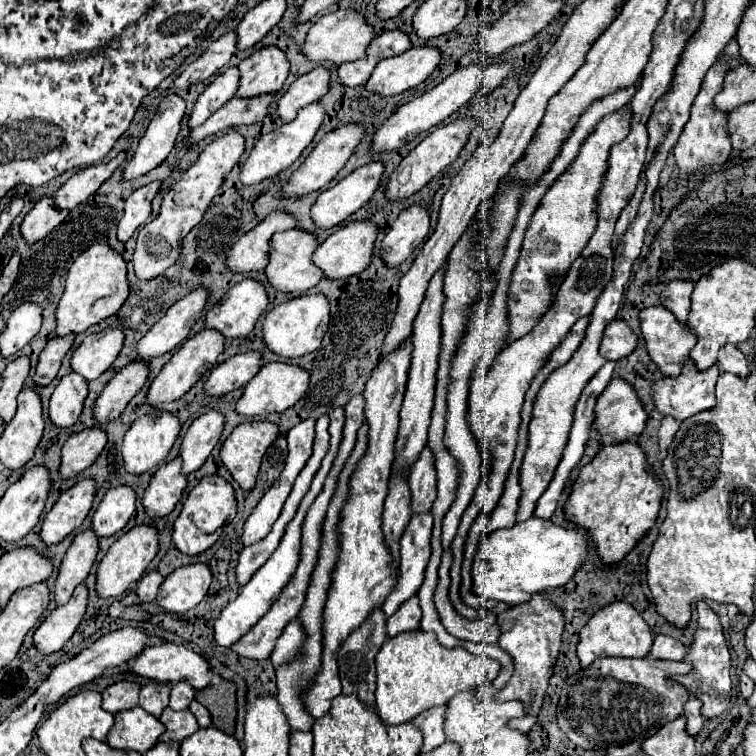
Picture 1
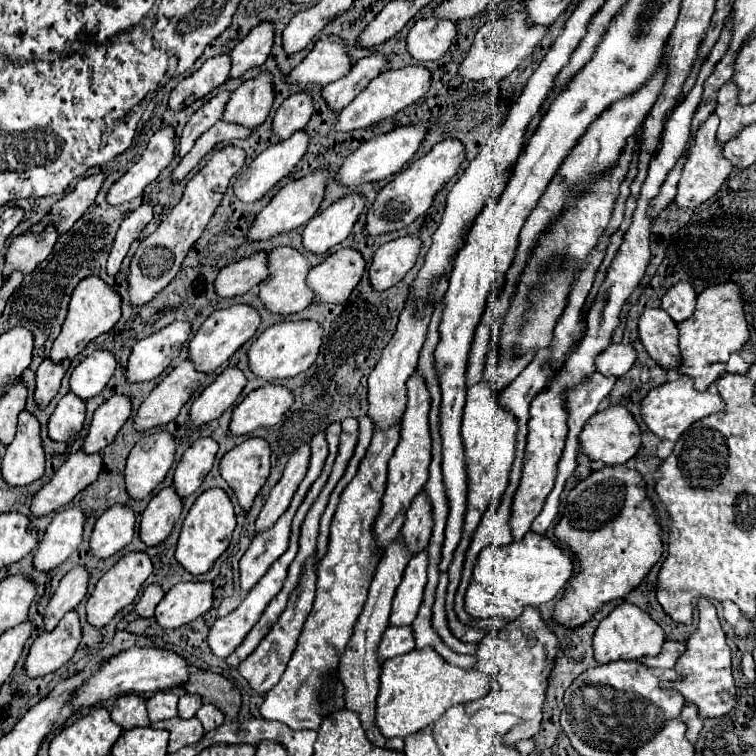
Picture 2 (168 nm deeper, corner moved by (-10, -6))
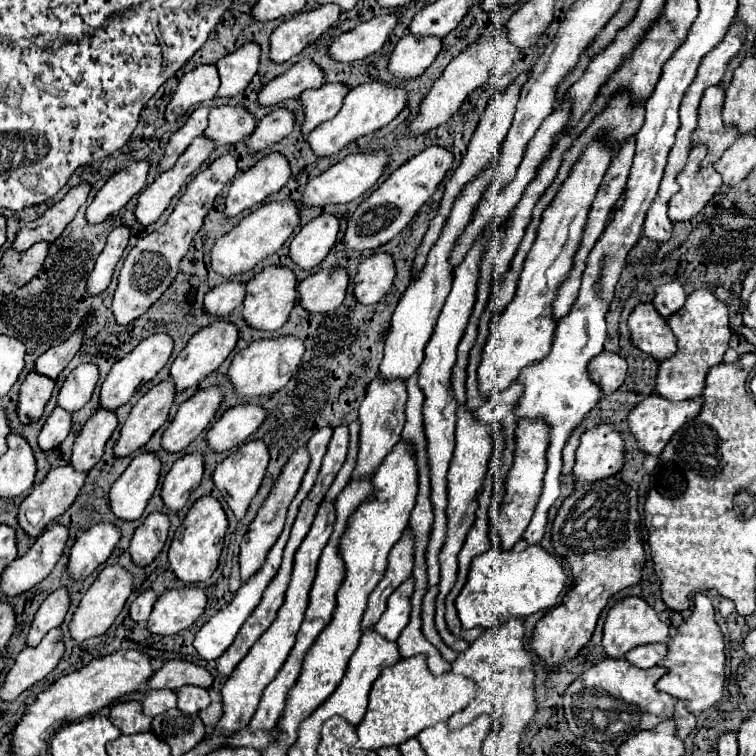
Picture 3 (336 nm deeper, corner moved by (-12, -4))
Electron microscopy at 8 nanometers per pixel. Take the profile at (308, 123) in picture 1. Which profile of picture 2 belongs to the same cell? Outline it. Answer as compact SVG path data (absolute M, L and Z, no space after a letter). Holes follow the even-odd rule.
M298 130L288 140L280 140L268 146L254 162L244 168L234 184L234 194L242 202L254 202L262 198L280 178L288 176L292 168L304 158L310 144L310 134Z

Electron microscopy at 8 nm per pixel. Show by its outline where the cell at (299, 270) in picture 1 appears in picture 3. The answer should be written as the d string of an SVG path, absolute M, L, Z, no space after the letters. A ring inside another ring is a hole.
M268 266L262 272L258 272L252 280L246 282L246 298L242 302L242 318L254 330L274 332L282 324L286 324L290 310L296 302L296 296L298 296L298 292L296 292L294 274L282 266Z

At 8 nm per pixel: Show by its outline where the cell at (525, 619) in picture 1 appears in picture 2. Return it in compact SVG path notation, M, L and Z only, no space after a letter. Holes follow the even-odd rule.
M528 606L516 620L508 622L502 630L498 630L492 636L486 636L480 642L480 648L476 652L478 664L476 668L482 670L484 664L494 664L498 668L496 674L492 674L494 684L498 690L488 692L486 696L466 704L466 712L474 714L482 708L492 708L494 712L508 712L520 716L524 722L516 728L512 728L504 738L506 744L516 744L522 738L532 738L540 730L542 722L542 704L546 700L546 690L548 690L548 678L556 662L556 652L558 652L560 640L552 632L552 628L544 622L542 614L538 608Z

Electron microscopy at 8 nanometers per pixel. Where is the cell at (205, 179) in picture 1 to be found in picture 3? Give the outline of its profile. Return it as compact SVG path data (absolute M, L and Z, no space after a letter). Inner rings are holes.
M230 154L216 158L206 170L200 170L188 182L186 192L180 196L174 212L168 218L168 222L162 228L154 230L152 234L142 236L136 242L136 246L128 252L128 256L122 264L122 270L118 276L118 288L116 288L114 300L112 300L112 314L114 314L116 324L124 326L124 324L130 324L132 320L140 318L166 292L166 288L170 286L170 282L178 274L178 264L184 258L184 254L188 252L192 238L202 228L204 216L212 208L214 198L234 178L236 170L238 170L236 160Z

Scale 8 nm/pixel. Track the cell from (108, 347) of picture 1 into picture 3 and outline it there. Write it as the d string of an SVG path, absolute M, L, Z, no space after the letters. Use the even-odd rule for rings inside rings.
M94 364L76 366L68 374L68 380L64 380L56 406L64 408L70 414L80 410L92 398L96 382L98 382L98 368Z

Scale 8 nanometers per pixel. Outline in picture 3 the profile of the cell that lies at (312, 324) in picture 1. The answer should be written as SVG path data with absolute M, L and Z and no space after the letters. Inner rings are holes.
M294 336L252 342L248 348L244 348L242 352L238 352L232 358L232 364L228 368L228 380L234 386L236 394L244 396L244 398L276 394L298 368L302 354L304 354L304 344L302 344L302 340L296 340Z

